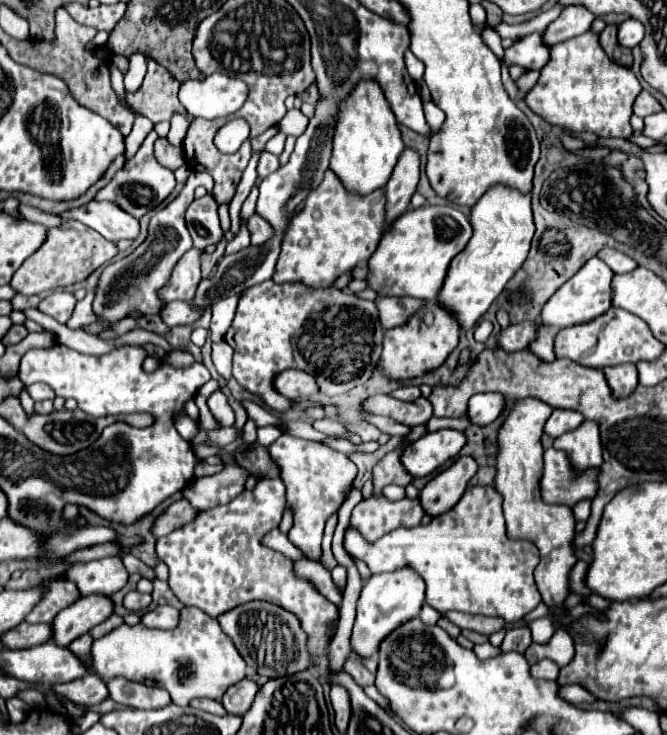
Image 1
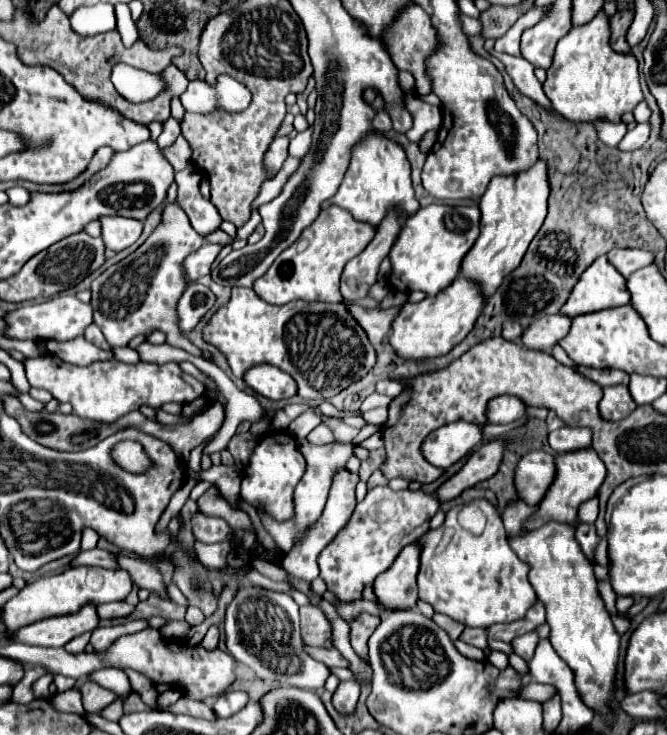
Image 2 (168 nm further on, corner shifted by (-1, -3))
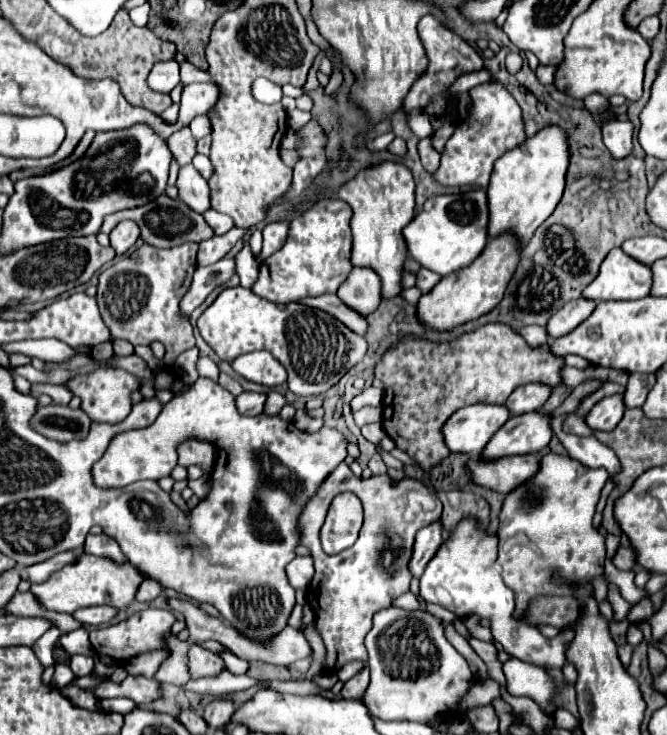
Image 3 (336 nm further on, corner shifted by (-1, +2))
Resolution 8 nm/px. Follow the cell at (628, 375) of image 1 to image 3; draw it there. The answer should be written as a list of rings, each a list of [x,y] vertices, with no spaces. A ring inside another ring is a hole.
[[[611,395],[601,399],[585,417],[585,423],[593,429],[593,431],[613,431],[617,427],[617,423],[621,421],[625,411],[623,405],[623,397],[621,395]]]

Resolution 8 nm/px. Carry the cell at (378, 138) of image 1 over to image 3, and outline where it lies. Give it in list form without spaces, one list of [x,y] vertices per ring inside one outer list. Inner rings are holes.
[[[385,161],[373,169],[359,171],[353,181],[341,187],[339,197],[353,209],[353,267],[373,269],[381,277],[381,299],[393,299],[403,291],[403,265],[407,259],[407,243],[403,239],[403,227],[415,217],[415,183],[405,165]]]

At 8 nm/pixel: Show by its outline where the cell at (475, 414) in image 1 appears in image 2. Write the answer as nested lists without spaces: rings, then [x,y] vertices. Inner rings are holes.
[[[495,396],[487,404],[489,424],[511,424],[525,416],[525,404],[515,396]]]

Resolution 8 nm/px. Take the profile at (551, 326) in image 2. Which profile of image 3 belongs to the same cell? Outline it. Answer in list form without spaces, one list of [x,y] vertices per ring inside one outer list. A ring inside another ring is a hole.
[[[579,297],[575,301],[569,301],[567,305],[563,305],[549,319],[549,323],[547,323],[549,337],[557,339],[557,337],[563,337],[563,335],[571,333],[579,323],[583,323],[593,313],[595,307],[597,307],[597,303],[591,301],[591,299],[585,299],[585,297]]]

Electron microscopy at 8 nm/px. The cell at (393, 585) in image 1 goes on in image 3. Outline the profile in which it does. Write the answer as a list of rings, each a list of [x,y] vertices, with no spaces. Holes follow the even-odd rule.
[[[433,521],[431,525],[423,527],[417,533],[415,547],[413,547],[413,559],[409,561],[409,569],[411,569],[413,577],[423,575],[423,569],[427,567],[427,563],[433,559],[433,555],[441,547],[441,543],[443,543],[441,533],[443,533],[443,523],[441,521]]]

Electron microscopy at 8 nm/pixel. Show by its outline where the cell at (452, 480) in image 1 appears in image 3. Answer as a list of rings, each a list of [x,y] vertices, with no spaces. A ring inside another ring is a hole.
[[[533,411],[511,417],[501,427],[501,431],[493,435],[493,439],[489,441],[489,445],[481,455],[485,459],[499,459],[507,455],[539,453],[549,445],[553,437],[553,429],[549,421],[551,415],[547,411]]]

